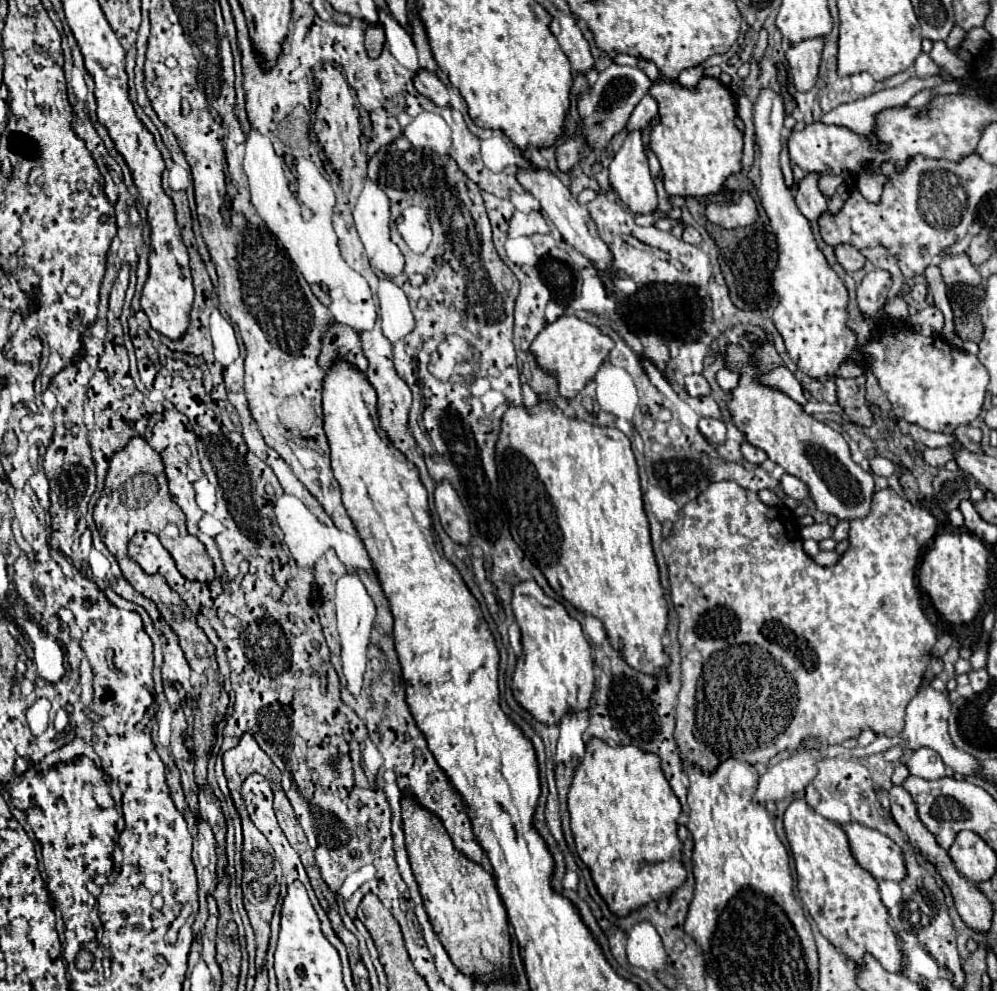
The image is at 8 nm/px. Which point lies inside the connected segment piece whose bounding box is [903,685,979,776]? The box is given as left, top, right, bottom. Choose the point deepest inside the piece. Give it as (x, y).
(926, 715)

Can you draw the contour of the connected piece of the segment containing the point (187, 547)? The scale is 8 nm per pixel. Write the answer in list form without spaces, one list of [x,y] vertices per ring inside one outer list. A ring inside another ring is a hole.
[[[131,438],[123,450],[113,454],[109,474],[105,478],[105,490],[95,504],[93,518],[101,540],[115,558],[123,558],[127,554],[127,542],[133,538],[133,534],[151,532],[173,556],[177,570],[187,580],[211,582],[215,576],[213,562],[205,546],[195,536],[189,536],[185,528],[185,514],[169,496],[161,456],[143,438]]]

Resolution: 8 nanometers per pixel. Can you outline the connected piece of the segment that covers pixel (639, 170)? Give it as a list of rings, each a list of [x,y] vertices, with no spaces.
[[[631,132],[609,164],[609,184],[633,214],[651,214],[657,206],[655,186],[643,152],[641,132]]]

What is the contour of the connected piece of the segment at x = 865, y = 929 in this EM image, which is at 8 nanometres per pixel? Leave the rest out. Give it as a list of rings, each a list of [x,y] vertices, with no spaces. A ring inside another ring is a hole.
[[[793,800],[785,810],[785,832],[795,858],[799,896],[821,934],[855,962],[861,962],[861,956],[869,952],[885,970],[901,972],[903,954],[887,924],[889,914],[881,904],[877,882],[855,862],[845,832],[835,822],[815,814],[805,800]]]

